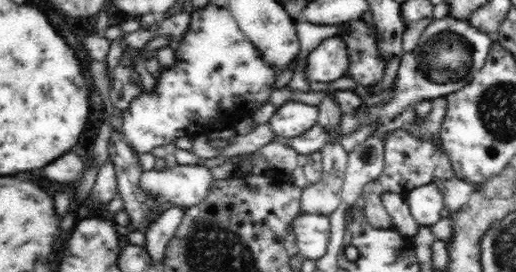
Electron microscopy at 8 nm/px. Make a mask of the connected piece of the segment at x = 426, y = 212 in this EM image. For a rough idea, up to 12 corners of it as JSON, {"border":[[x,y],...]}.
{"border":[[434,183],[405,193],[419,226],[441,220],[442,190]]}

